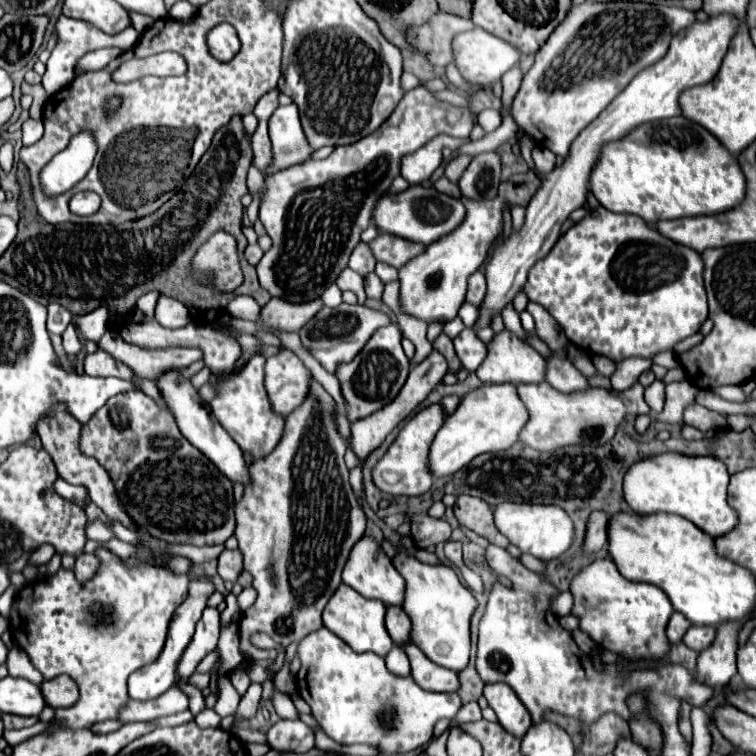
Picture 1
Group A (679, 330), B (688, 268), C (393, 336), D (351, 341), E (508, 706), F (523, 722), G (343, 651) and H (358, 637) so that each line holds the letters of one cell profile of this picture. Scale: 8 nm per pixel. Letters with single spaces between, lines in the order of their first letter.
A B
C
D
E F
G
H

